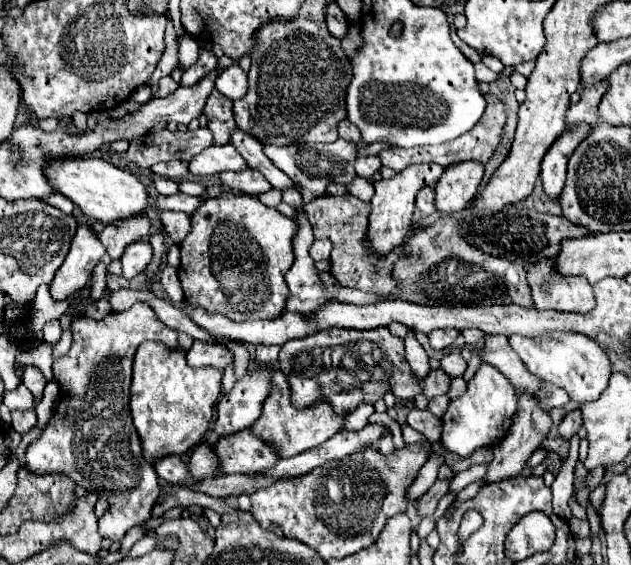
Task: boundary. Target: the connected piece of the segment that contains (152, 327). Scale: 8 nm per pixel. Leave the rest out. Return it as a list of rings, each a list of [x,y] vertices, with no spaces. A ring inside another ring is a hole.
[[[138,302],[122,312],[111,312],[102,320],[92,320],[86,316],[76,318],[76,322],[72,322],[72,330],[74,342],[70,352],[54,360],[52,366],[56,374],[54,378],[60,384],[60,402],[54,410],[54,418],[50,418],[48,426],[44,428],[44,434],[28,446],[26,466],[30,466],[30,470],[36,474],[66,474],[86,490],[96,492],[98,496],[106,496],[110,502],[110,510],[100,518],[98,528],[102,530],[104,538],[118,542],[132,526],[138,526],[140,522],[150,518],[154,498],[158,496],[158,474],[152,462],[148,462],[142,454],[142,442],[130,416],[130,368],[134,362],[134,354],[144,340],[158,340],[164,342],[168,348],[176,348],[178,336],[176,330],[164,326],[156,318],[154,310],[144,302]]]

